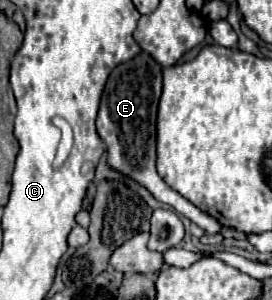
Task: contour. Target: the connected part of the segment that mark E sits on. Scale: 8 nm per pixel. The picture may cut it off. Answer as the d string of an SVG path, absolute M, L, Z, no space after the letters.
M141 53L135 59L121 63L119 67L113 69L105 85L99 115L97 115L97 133L107 145L107 165L127 177L133 177L133 181L145 187L157 201L171 205L177 213L183 213L193 223L203 227L205 233L219 233L221 225L213 217L205 215L201 209L191 205L181 193L165 185L165 181L155 171L155 153L157 153L155 121L157 121L159 97L161 97L161 67L151 55Z

